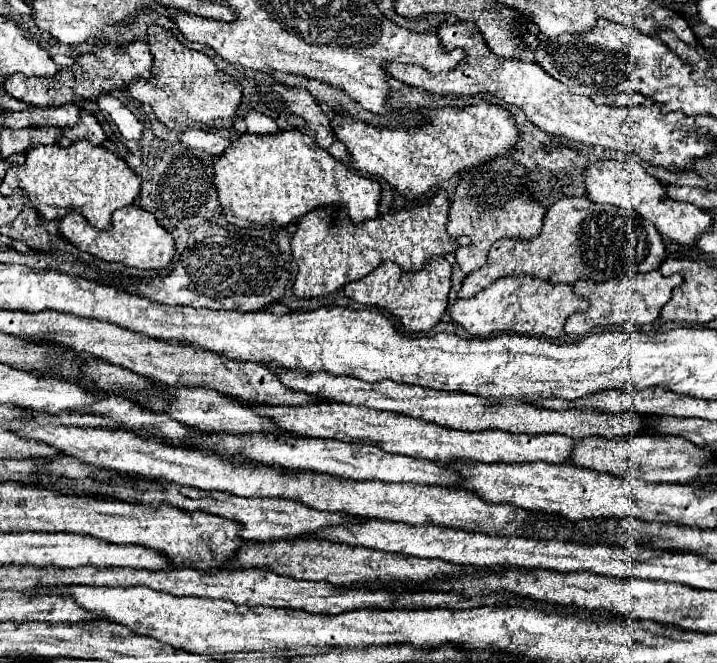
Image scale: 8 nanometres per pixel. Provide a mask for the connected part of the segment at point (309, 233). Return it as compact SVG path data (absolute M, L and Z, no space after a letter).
M436 193L426 205L414 209L392 211L378 215L360 225L354 225L346 215L334 219L328 209L316 209L300 219L290 241L292 257L298 263L298 273L292 291L298 299L312 299L338 291L346 283L362 279L384 261L400 265L402 271L418 271L432 257L454 253L460 245L446 233L450 201L446 193Z

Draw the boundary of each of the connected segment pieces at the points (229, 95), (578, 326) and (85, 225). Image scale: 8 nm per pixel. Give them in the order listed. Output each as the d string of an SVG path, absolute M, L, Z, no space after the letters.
M152 25L148 27L148 45L150 51L154 55L154 63L152 63L152 81L132 81L128 85L130 95L144 105L150 105L152 111L156 113L156 117L174 131L184 131L190 125L204 125L208 129L232 129L234 127L234 117L242 105L242 87L224 71L220 71L216 67L216 63L212 61L212 57L208 57L206 53L200 51L192 51L188 47L184 47L176 35L164 27Z
M650 271L644 275L632 275L632 277L622 277L622 279L612 279L612 281L604 281L604 283L590 283L590 281L578 281L574 285L574 293L588 299L590 307L588 311L576 313L572 317L568 317L566 321L566 333L568 335L588 335L592 333L592 329L596 327L606 327L606 325L624 325L624 323L632 323L632 325L646 325L658 319L660 309L670 301L672 289L678 287L682 281L682 275L670 275L664 277L658 271Z
M128 205L124 209L118 209L112 215L112 225L106 231L98 231L96 227L92 227L78 211L76 213L68 213L66 217L60 219L60 231L62 235L76 245L80 251L86 251L102 261L108 263L122 263L126 267L134 267L134 269L164 269L170 265L172 257L174 257L174 237L158 225L156 217L148 211L144 211L138 205Z

